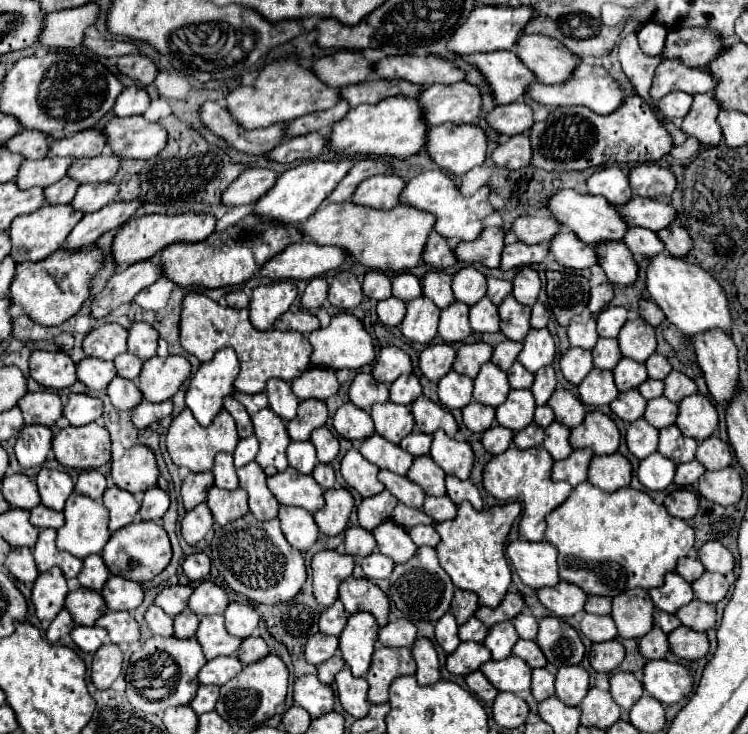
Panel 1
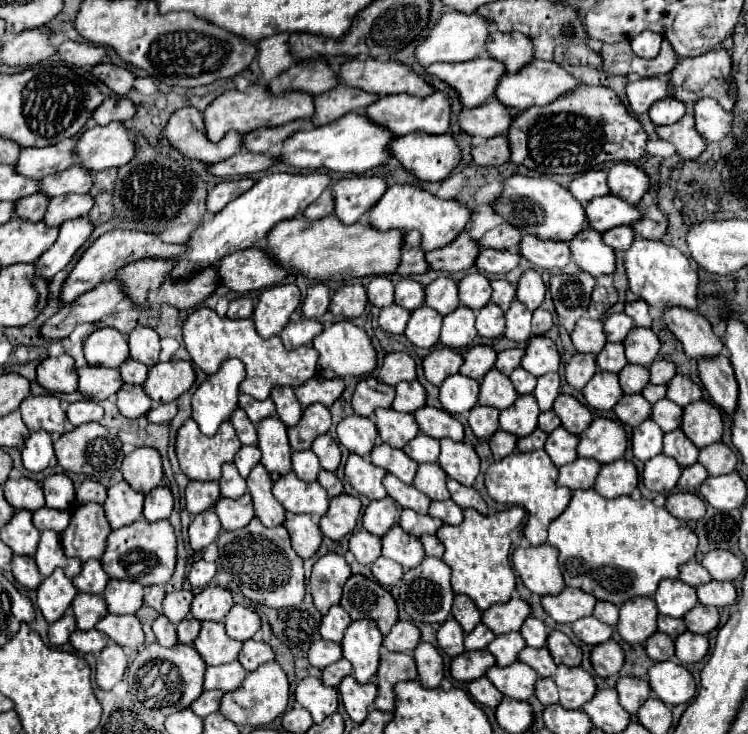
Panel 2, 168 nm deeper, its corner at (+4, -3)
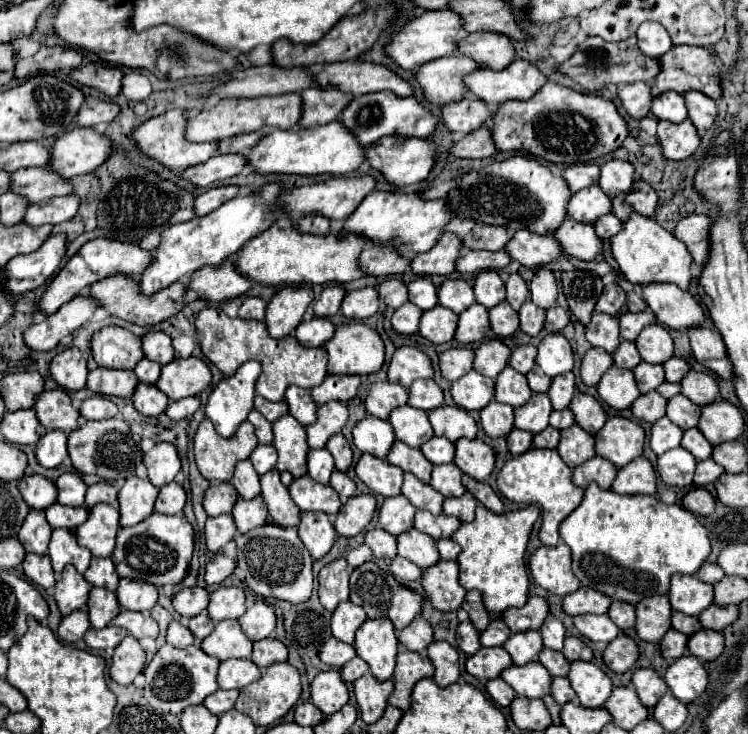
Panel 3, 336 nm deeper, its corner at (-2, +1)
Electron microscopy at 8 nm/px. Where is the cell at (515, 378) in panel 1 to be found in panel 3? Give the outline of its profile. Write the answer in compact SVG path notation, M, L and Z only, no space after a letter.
M537 366L527 374L527 380L529 380L529 388L533 392L547 392L547 388L551 384L551 378L545 376L545 372L541 372L541 368L537 368Z

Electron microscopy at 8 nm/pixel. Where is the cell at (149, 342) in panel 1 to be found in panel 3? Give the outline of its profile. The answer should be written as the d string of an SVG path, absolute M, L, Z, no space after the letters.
M151 330L141 340L143 340L145 358L159 362L161 366L169 364L175 358L175 352L173 352L173 346L171 346L171 336L167 336L165 332Z

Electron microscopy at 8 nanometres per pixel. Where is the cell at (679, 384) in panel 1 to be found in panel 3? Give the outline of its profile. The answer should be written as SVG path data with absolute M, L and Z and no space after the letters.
M689 370L689 374L681 380L681 392L687 394L695 394L695 396L687 396L691 402L695 402L697 406L705 406L709 402L713 402L717 398L717 380L711 374L705 372L695 372Z

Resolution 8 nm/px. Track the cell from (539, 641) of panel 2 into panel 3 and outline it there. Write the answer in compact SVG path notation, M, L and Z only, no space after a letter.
M547 616L543 626L539 628L541 638L543 638L543 646L551 648L551 650L561 650L563 648L563 640L565 640L565 628L561 624L561 620Z

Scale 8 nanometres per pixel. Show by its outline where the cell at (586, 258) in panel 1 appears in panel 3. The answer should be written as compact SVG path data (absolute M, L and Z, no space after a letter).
M517 230L505 250L513 260L521 262L527 268L537 268L555 262L563 252L561 244L553 234L537 236L529 230Z

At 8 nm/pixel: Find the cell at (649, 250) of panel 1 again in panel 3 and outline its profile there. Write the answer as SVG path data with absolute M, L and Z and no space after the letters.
M613 214L603 216L603 218L597 220L597 224L595 224L595 232L597 232L597 236L603 238L603 240L611 240L617 232L621 232L621 228L623 228L623 222L617 220Z

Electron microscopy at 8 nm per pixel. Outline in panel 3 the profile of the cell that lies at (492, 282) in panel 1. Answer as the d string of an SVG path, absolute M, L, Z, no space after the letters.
M511 274L505 282L507 286L507 302L511 304L513 310L519 310L521 304L525 302L525 298L529 298L529 288L525 284L525 280L519 274Z

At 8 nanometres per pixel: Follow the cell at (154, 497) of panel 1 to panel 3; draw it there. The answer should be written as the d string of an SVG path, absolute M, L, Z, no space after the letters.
M171 482L171 484L165 484L161 490L159 490L159 496L155 500L155 512L159 514L179 514L185 506L185 490L181 484L177 482Z

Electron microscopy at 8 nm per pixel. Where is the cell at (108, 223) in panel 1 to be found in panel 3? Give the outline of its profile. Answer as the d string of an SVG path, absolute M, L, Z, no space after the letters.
M53 234L45 244L25 256L15 256L7 266L7 292L23 294L45 284L67 252L67 234Z

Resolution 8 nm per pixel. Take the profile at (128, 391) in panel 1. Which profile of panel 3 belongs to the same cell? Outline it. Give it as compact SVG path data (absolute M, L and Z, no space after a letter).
M139 384L135 388L135 394L131 396L133 406L139 414L143 416L157 416L161 412L165 412L169 398L153 384Z

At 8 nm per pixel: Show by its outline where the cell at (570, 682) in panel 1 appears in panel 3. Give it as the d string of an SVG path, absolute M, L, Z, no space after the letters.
M571 662L567 678L585 708L601 708L613 688L611 678L593 662Z

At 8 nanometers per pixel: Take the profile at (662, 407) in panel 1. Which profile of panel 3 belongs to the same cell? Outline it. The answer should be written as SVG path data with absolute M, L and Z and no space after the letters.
M677 394L667 402L667 418L673 424L677 424L681 430L689 430L697 426L699 414L701 414L701 408L691 400L687 400L687 396L683 394Z

